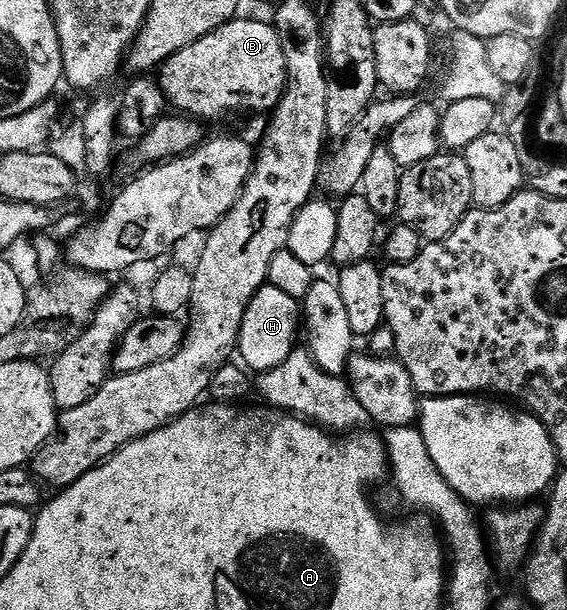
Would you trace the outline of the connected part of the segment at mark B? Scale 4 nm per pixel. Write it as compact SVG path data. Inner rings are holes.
M239 16L169 58L160 67L157 79L172 107L200 121L217 120L229 112L267 114L277 106L285 90L286 56L272 23Z

